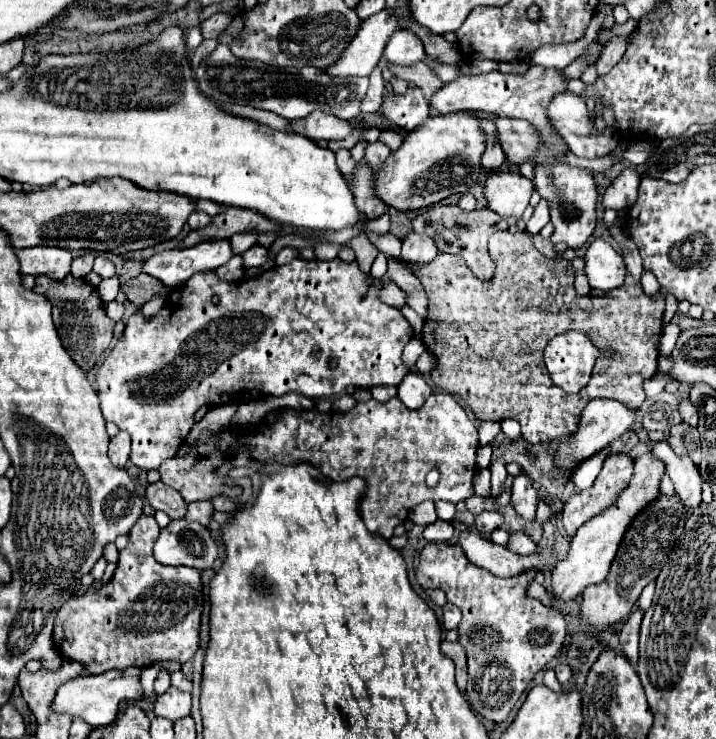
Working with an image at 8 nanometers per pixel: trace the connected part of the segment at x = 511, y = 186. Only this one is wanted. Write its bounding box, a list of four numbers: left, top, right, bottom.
[486,171,534,225]

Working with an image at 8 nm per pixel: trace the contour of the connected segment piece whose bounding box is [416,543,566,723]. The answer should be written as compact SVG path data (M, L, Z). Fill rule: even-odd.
M428 543L420 551L418 583L424 589L442 589L448 601L462 611L458 633L468 655L468 701L476 713L494 723L508 717L536 671L556 657L566 637L564 615L526 595L526 585L534 581L534 575L536 571L512 579L494 577L470 563L460 545Z

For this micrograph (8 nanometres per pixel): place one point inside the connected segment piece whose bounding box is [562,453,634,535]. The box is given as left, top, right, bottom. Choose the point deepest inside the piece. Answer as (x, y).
(616, 473)

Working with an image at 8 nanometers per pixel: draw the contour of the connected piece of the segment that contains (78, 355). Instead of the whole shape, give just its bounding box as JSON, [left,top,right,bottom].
[34,275,116,371]

